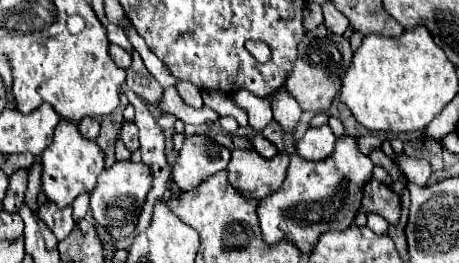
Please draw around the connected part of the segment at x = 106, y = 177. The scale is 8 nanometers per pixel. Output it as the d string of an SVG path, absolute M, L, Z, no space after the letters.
M132 160L114 162L98 176L98 186L90 194L90 208L94 220L100 226L104 226L114 240L126 238L136 228L136 220L140 216L140 208L144 204L150 186L152 186L152 172L146 164L132 162Z

